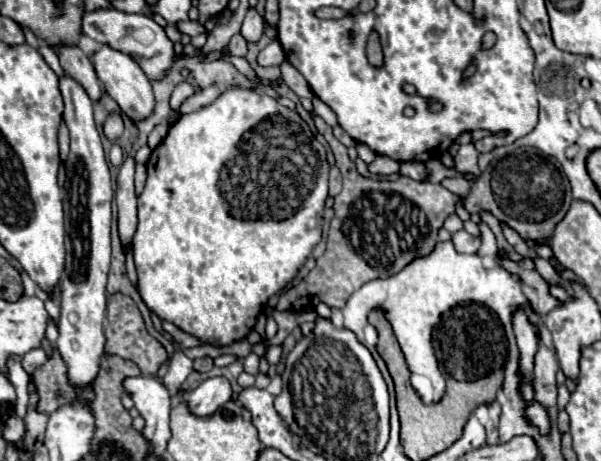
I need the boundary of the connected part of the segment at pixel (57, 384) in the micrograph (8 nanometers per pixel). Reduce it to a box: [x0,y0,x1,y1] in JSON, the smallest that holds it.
[34,350,76,414]

